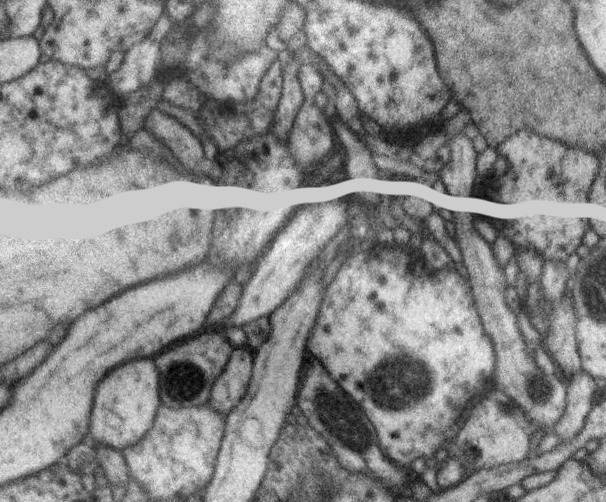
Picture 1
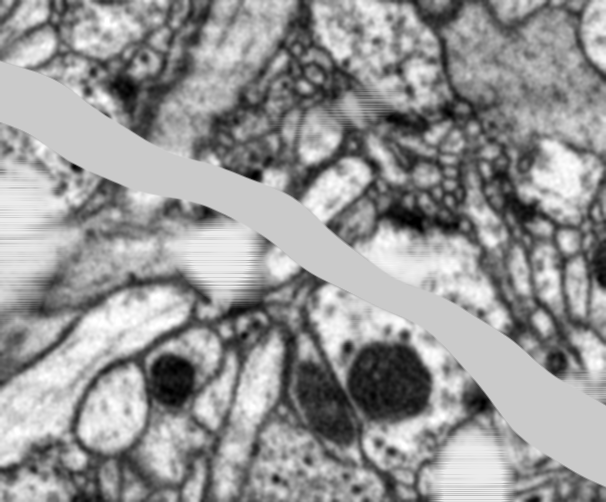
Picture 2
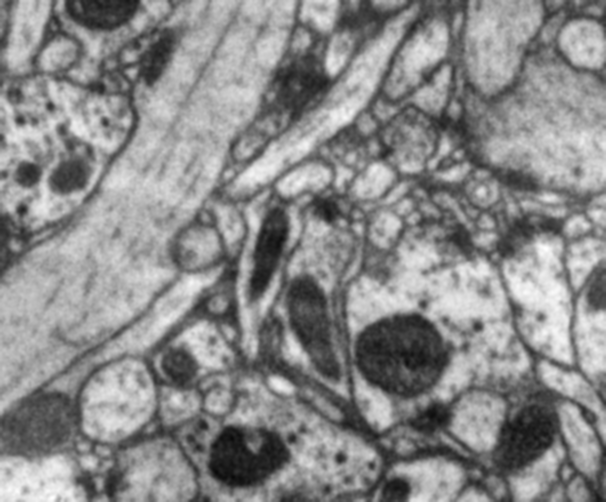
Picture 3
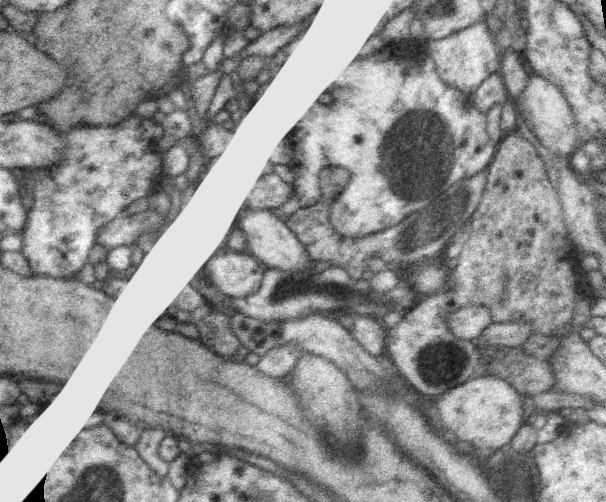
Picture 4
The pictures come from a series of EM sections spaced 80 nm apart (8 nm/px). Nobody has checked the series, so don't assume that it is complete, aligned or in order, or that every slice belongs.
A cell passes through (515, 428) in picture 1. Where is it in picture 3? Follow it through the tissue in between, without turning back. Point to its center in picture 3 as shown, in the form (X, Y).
(475, 419)

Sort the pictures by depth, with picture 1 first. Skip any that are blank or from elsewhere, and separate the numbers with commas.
1, 2, 4, 3

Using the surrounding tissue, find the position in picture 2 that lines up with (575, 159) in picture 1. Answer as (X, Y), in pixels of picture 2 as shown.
(582, 158)

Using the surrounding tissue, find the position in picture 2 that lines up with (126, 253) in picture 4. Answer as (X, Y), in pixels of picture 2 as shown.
(318, 80)

